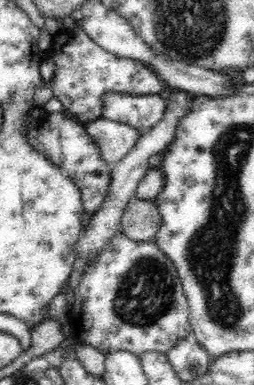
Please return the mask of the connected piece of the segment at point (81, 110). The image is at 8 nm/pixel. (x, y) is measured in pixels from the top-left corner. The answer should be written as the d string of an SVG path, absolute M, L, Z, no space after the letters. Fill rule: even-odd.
M75 24L71 29L63 28L56 33L52 38L49 56L56 67L51 80L41 80L41 83L51 86L64 112L83 124L101 117L107 94L143 96L163 90L163 82L153 68L132 57L118 57L101 48L87 35L81 24Z

